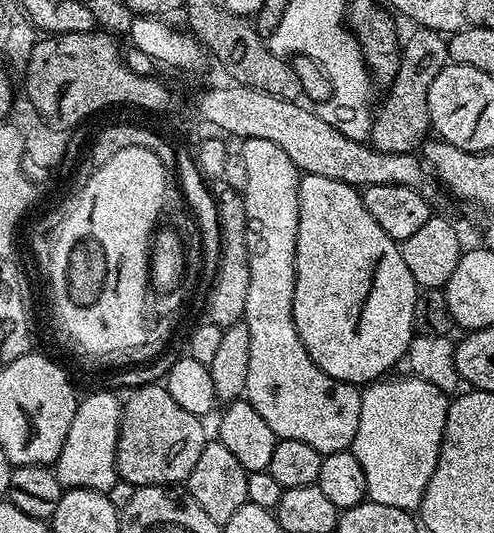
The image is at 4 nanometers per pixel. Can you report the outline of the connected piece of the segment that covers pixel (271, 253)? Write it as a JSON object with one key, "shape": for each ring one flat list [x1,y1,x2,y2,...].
{"shape":[[245,138,241,142,240,156,248,170,248,187,244,194,246,208,246,242,248,243,248,303,244,303,245,323,250,336,248,355,248,383,245,400,260,411,264,423,272,427,279,439,300,439,316,447,323,455,345,453,356,439,356,427,360,427,360,403,362,394,359,386,346,381,332,379,308,355,300,335,296,331,292,303,296,287,296,235,298,234,298,182,300,171,276,143,269,139]]}

